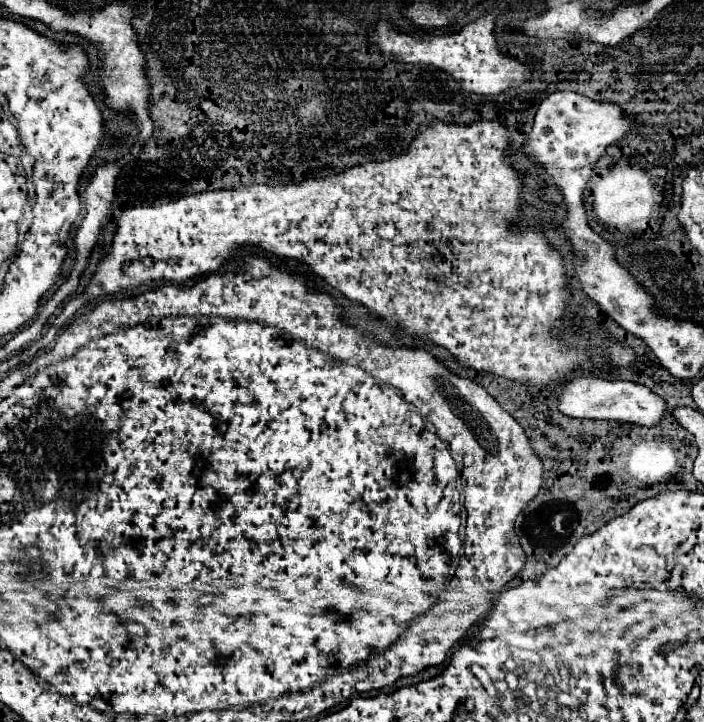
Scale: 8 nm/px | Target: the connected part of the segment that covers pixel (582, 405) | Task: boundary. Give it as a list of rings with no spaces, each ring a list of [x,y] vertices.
[[[577,375],[565,383],[565,389],[559,397],[561,413],[569,417],[587,417],[587,419],[613,419],[635,423],[641,427],[655,427],[665,411],[667,403],[659,395],[655,395],[649,387],[631,383],[631,381],[609,381],[591,375]]]

